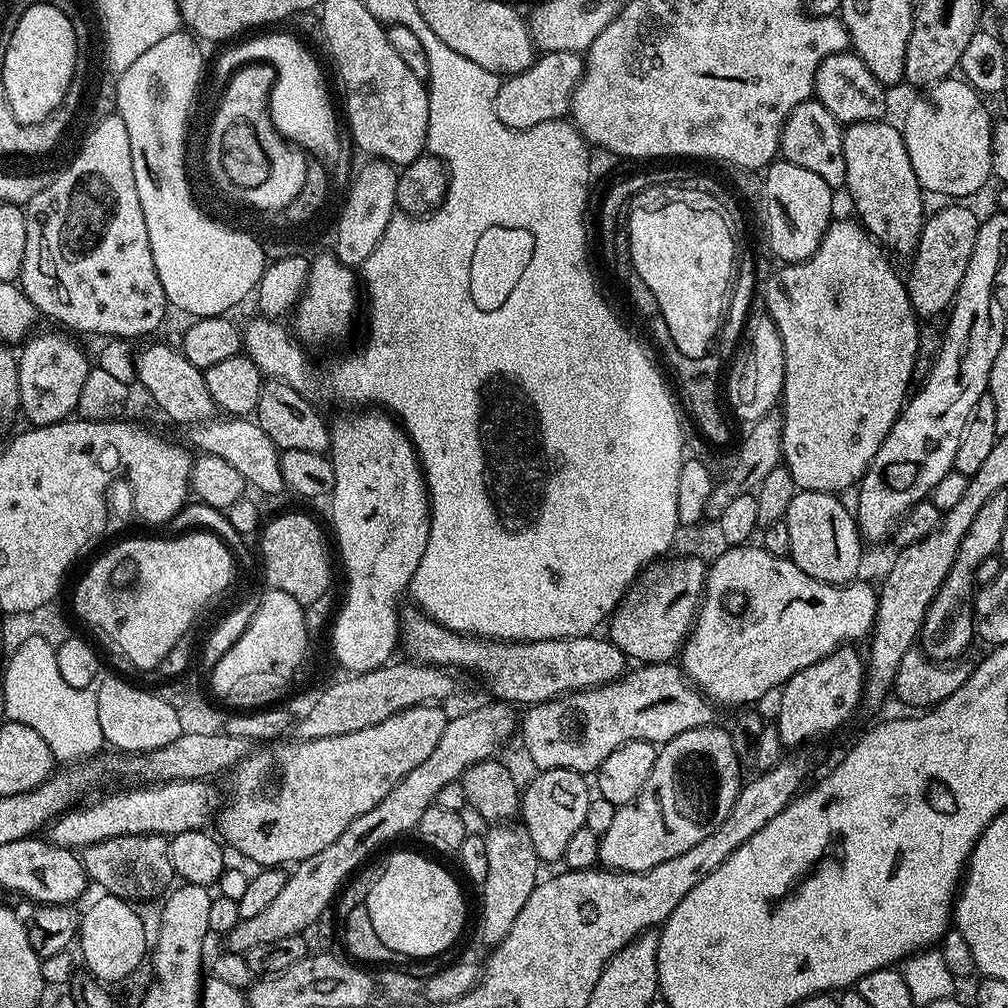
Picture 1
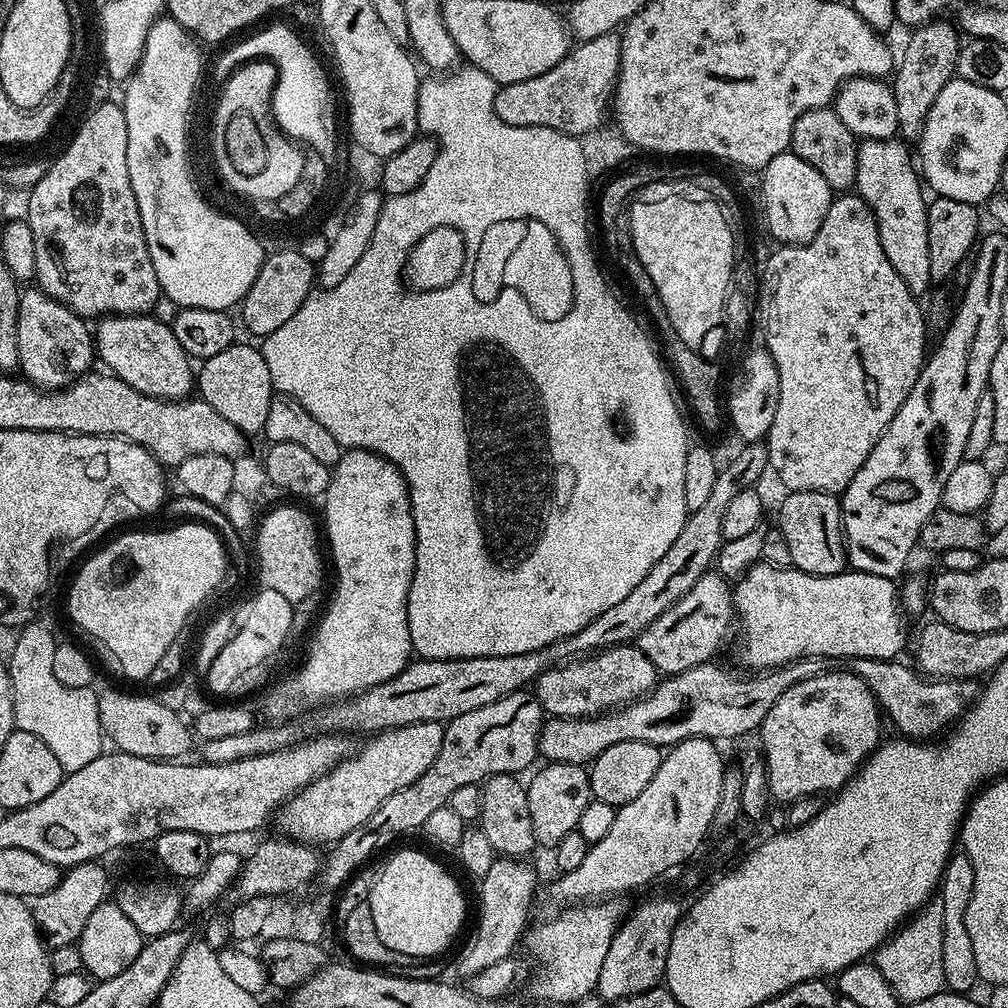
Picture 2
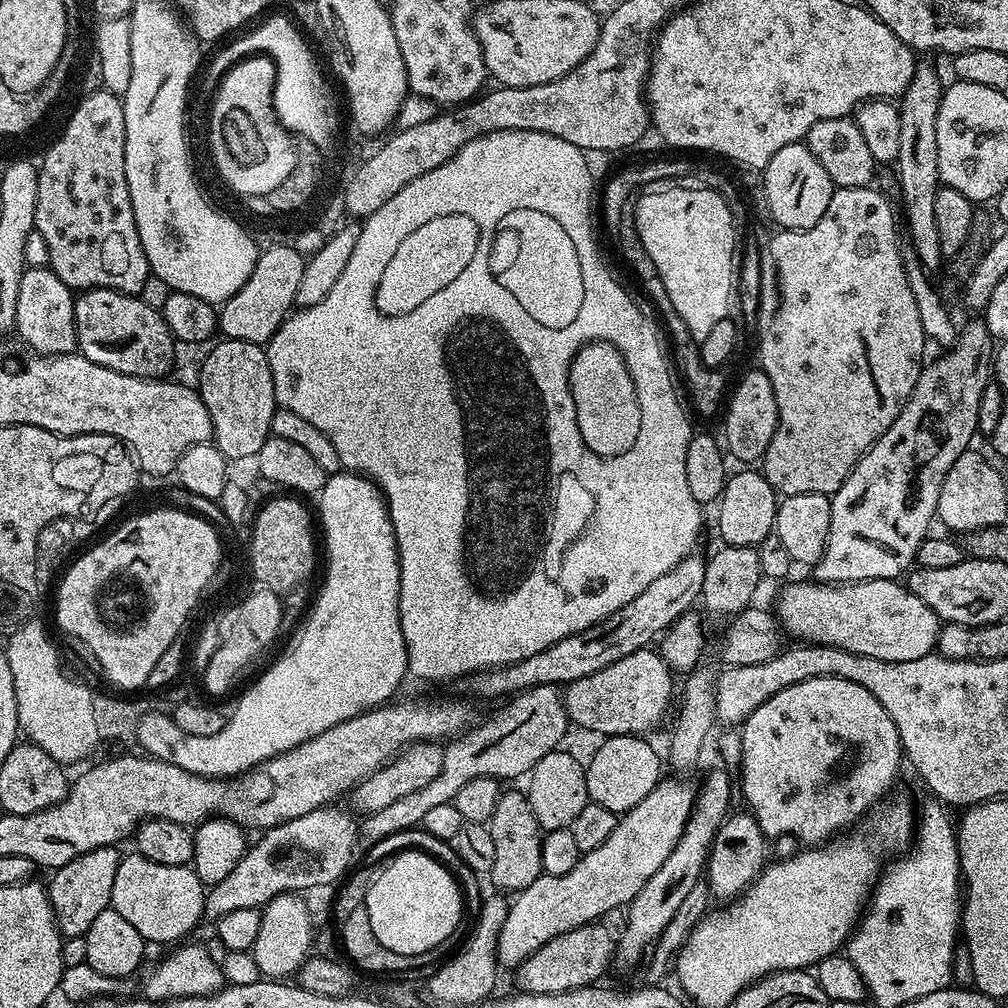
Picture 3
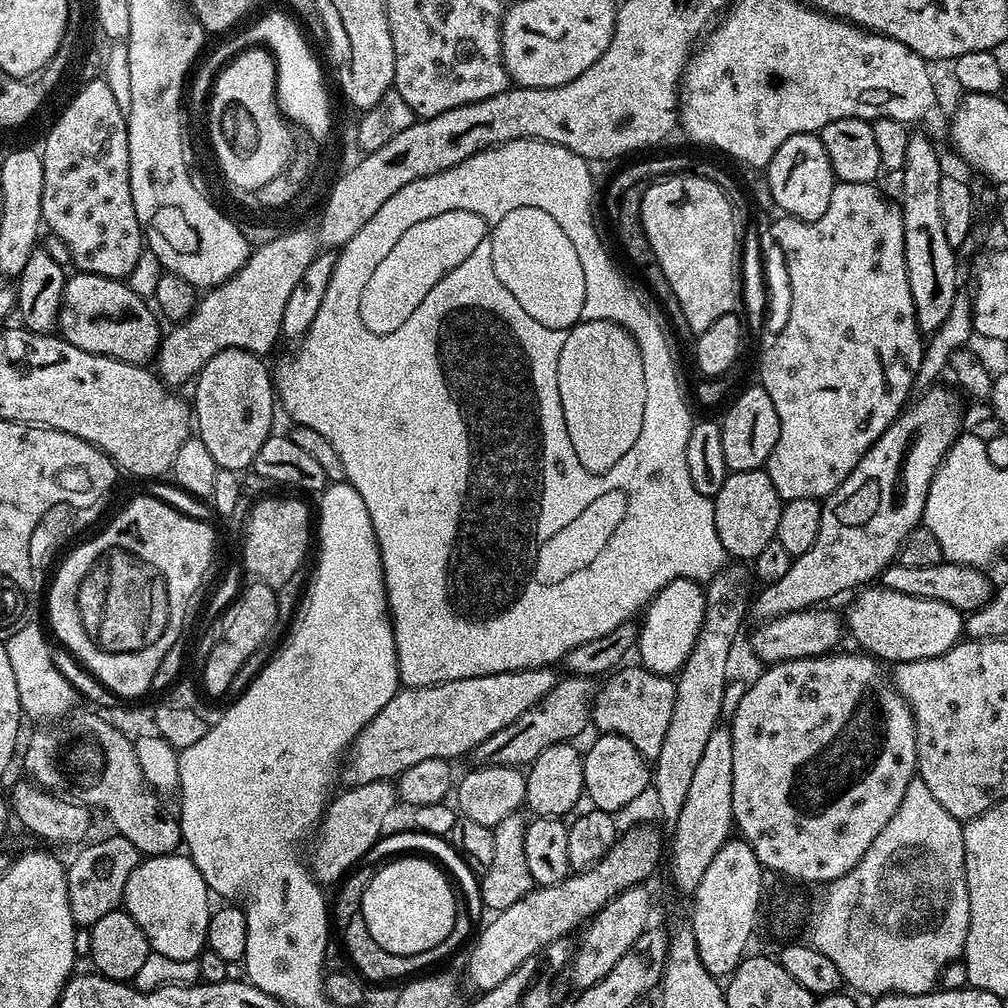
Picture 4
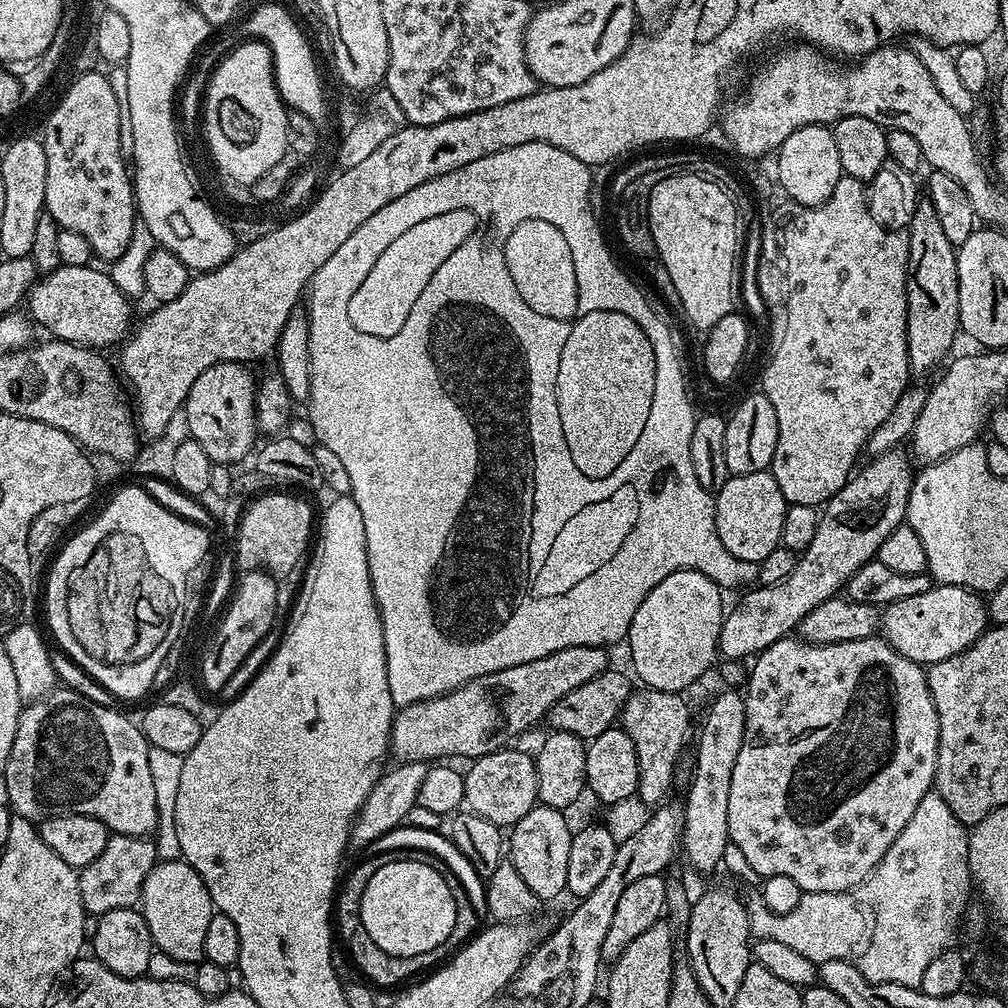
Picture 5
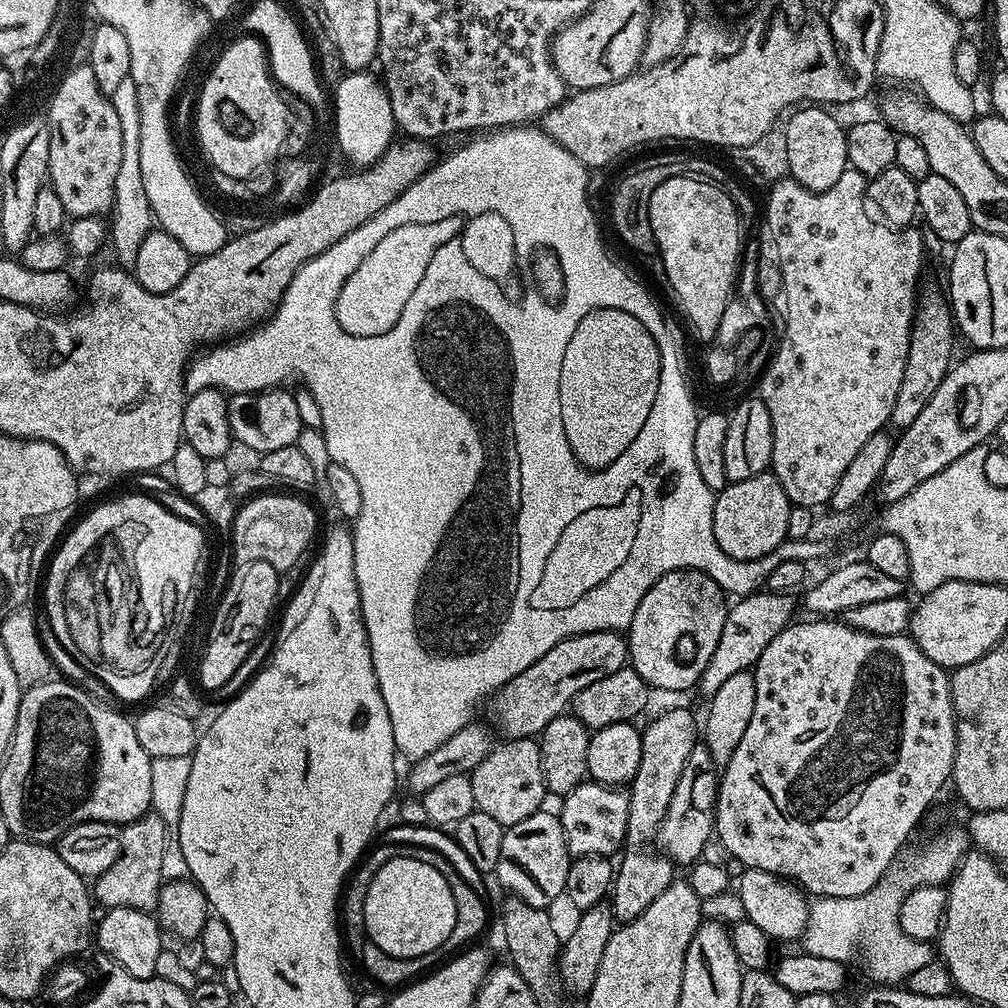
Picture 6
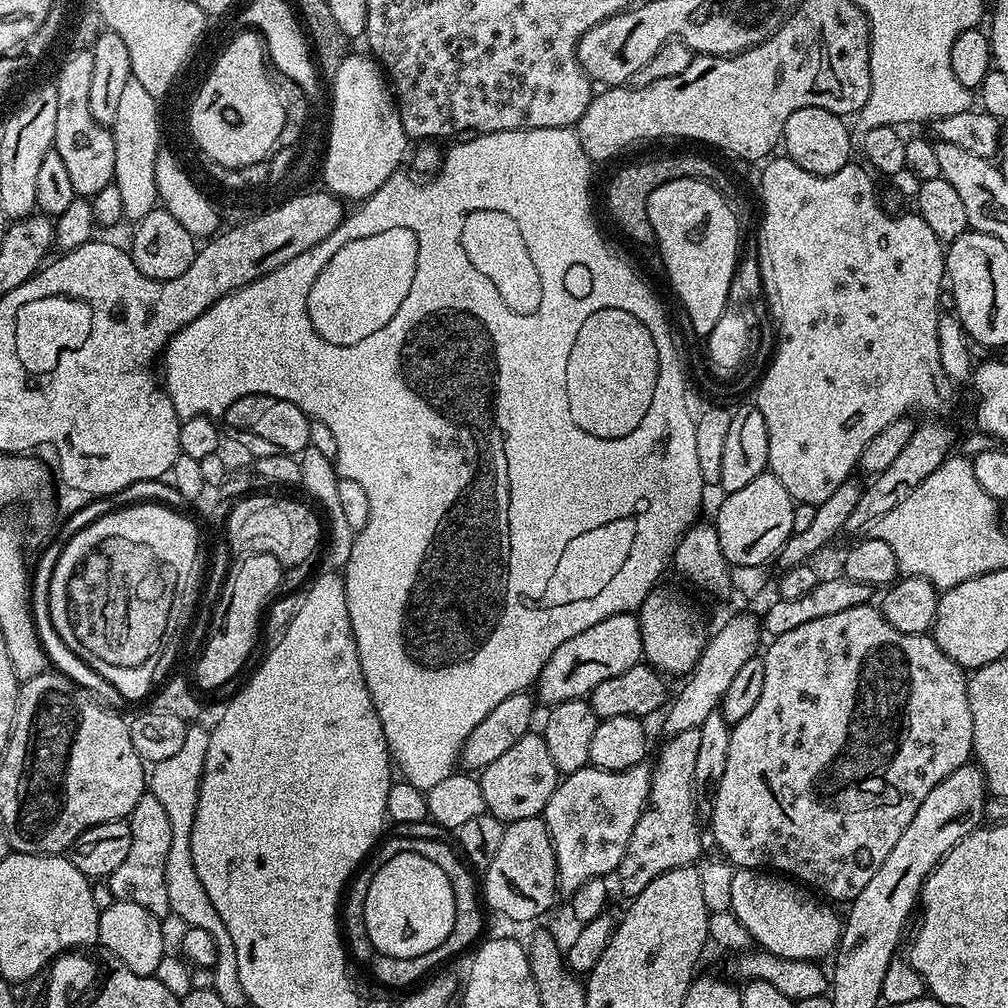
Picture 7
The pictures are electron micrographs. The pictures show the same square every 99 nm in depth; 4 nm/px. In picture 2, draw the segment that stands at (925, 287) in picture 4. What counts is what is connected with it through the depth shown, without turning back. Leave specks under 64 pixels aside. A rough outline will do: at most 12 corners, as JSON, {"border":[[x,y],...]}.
{"border":[[955,23],[915,29],[891,77],[899,135],[919,141],[956,76]]}

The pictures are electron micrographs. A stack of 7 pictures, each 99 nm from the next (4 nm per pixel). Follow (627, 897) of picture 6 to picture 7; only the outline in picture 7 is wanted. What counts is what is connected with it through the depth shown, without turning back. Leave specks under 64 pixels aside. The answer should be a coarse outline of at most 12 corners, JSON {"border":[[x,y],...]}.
{"border":[[699,728],[667,737],[614,880],[628,898],[701,859]]}

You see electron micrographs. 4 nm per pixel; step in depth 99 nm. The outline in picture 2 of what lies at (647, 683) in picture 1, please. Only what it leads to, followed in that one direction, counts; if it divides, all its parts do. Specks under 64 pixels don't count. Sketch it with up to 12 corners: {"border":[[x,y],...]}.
{"border":[[819,656],[751,674],[716,662],[602,716],[545,719],[539,755],[584,766],[614,742],[755,733]]}

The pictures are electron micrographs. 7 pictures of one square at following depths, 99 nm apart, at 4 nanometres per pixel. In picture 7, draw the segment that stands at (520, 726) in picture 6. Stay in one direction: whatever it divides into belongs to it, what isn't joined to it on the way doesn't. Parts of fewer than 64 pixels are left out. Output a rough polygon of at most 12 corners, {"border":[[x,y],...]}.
{"border":[[631,612],[574,634],[535,682],[545,706],[641,663]]}

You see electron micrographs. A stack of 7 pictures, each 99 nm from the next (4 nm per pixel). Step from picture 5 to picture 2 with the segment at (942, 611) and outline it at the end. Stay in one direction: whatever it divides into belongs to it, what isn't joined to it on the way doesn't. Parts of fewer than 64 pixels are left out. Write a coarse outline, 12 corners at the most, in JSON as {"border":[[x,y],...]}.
{"border":[[759,562],[735,581],[748,670],[895,660],[897,581]]}

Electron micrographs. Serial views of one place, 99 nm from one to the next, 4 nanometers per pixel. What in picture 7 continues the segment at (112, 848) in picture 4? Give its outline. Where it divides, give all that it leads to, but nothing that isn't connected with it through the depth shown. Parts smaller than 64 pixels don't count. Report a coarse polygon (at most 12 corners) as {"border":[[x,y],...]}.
{"border":[[138,798],[126,818],[130,850],[106,878],[109,897],[170,912],[170,817]]}

